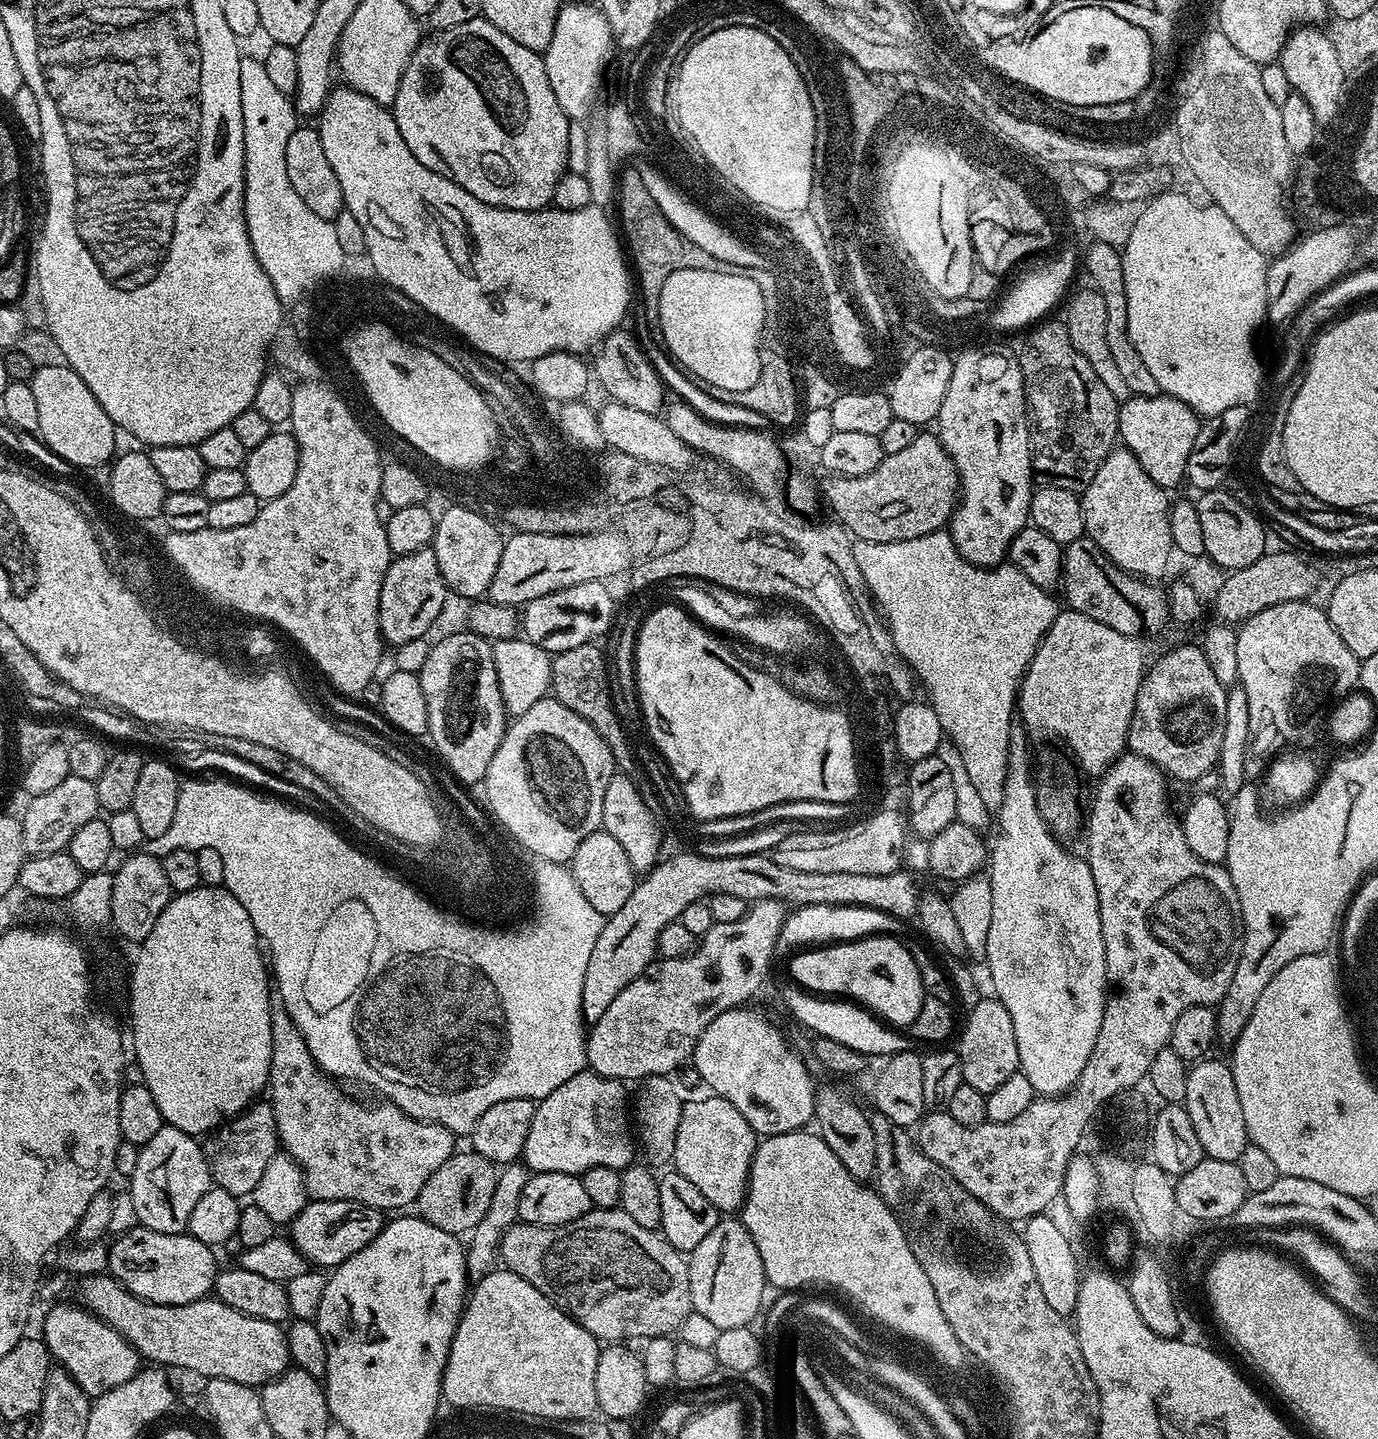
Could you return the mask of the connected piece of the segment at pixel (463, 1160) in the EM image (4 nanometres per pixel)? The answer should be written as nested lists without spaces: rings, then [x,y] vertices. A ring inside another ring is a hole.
[[[457,1150],[452,1153],[430,1178],[426,1178],[426,1186],[418,1194],[414,1205],[415,1211],[426,1222],[438,1226],[438,1230],[446,1230],[453,1234],[471,1233],[490,1208],[490,1198],[495,1192],[498,1175],[497,1165],[491,1164],[482,1154],[471,1150]]]

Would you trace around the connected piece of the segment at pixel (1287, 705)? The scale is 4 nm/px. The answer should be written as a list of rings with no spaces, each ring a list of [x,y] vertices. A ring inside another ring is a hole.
[[[1291,600],[1290,602],[1282,602],[1278,606],[1270,606],[1266,610],[1262,610],[1258,614],[1254,614],[1250,619],[1243,621],[1239,625],[1237,636],[1237,660],[1238,672],[1242,674],[1239,677],[1238,684],[1244,688],[1247,697],[1247,705],[1249,706],[1249,738],[1248,749],[1245,752],[1245,777],[1252,778],[1265,771],[1270,761],[1283,750],[1287,744],[1304,744],[1316,731],[1325,727],[1329,717],[1329,709],[1351,693],[1360,682],[1360,665],[1361,660],[1354,654],[1354,650],[1350,650],[1350,646],[1346,646],[1346,642],[1342,642],[1342,637],[1338,635],[1338,630],[1334,630],[1334,626],[1330,622],[1327,611],[1323,607],[1315,608],[1312,602],[1308,600]]]

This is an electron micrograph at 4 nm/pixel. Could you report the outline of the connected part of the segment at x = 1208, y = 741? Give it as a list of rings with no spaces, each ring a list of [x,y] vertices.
[[[1195,643],[1180,644],[1151,661],[1138,690],[1127,751],[1154,762],[1173,781],[1193,782],[1215,769],[1226,725],[1229,689],[1218,680]]]

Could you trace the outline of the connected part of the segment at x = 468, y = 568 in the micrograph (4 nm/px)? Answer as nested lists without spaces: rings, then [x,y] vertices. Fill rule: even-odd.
[[[449,503],[444,513],[436,516],[436,529],[430,547],[438,558],[438,570],[442,574],[449,593],[464,596],[468,602],[487,597],[490,582],[498,571],[498,558],[502,558],[505,537],[500,536],[493,521],[476,512],[475,507]]]

